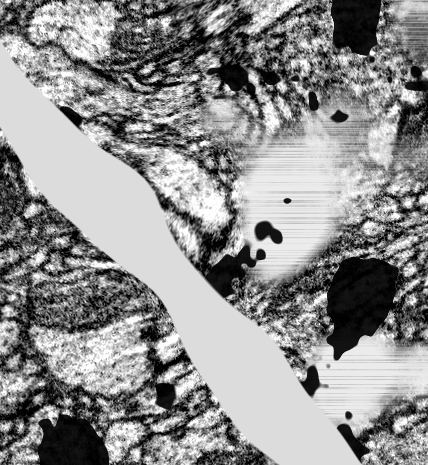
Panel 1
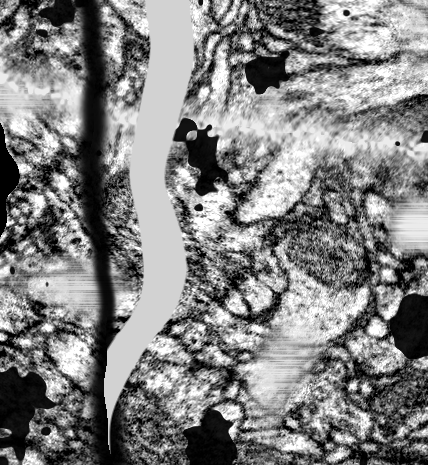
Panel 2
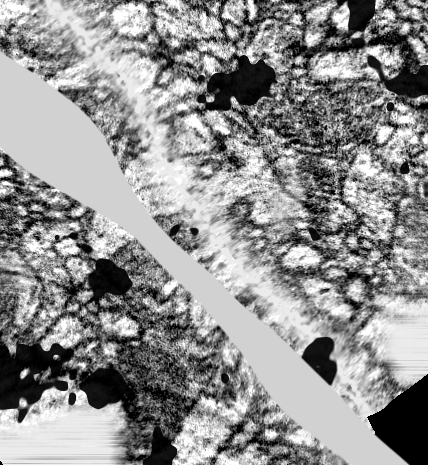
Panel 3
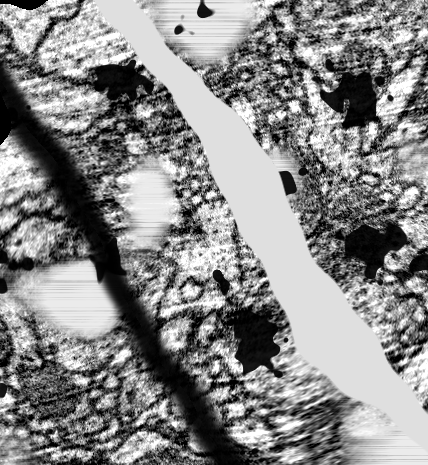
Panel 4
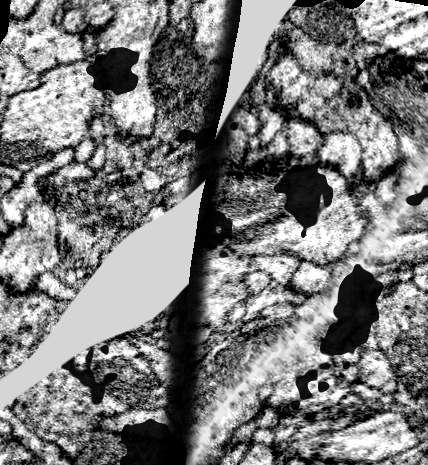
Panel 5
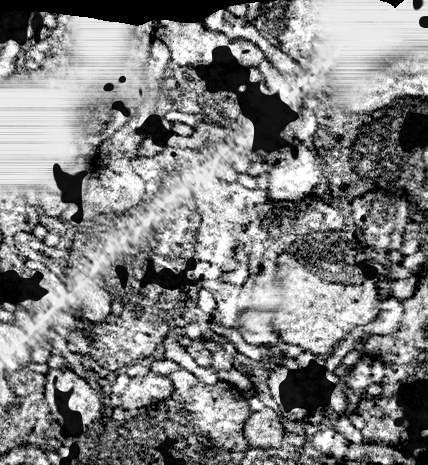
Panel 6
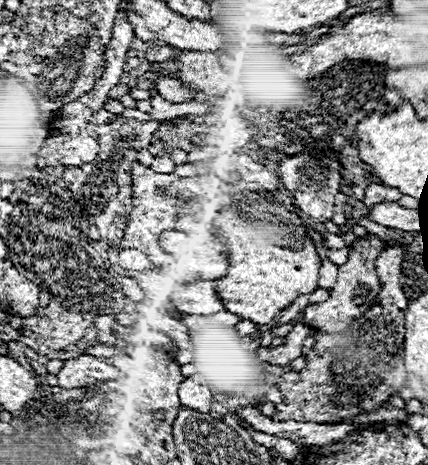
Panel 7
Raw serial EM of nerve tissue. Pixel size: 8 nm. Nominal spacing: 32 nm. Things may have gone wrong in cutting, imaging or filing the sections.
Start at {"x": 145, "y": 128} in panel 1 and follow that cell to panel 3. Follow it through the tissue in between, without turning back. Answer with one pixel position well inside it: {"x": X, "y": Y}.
{"x": 229, "y": 350}

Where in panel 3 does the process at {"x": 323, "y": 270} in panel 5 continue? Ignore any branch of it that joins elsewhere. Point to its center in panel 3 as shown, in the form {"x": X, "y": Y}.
{"x": 188, "y": 133}

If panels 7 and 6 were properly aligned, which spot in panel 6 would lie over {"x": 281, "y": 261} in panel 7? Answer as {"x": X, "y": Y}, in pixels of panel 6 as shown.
{"x": 337, "y": 295}

